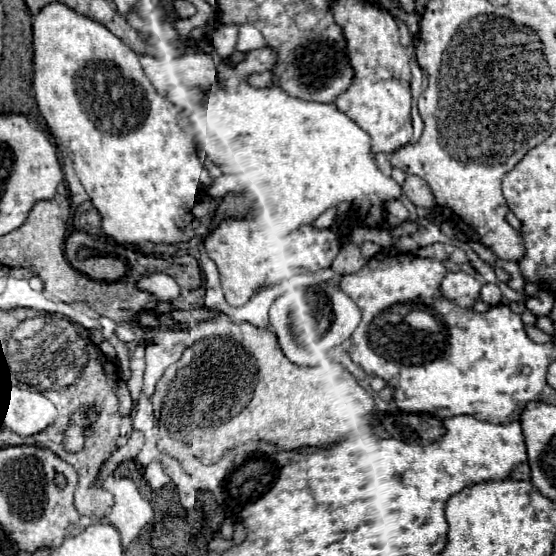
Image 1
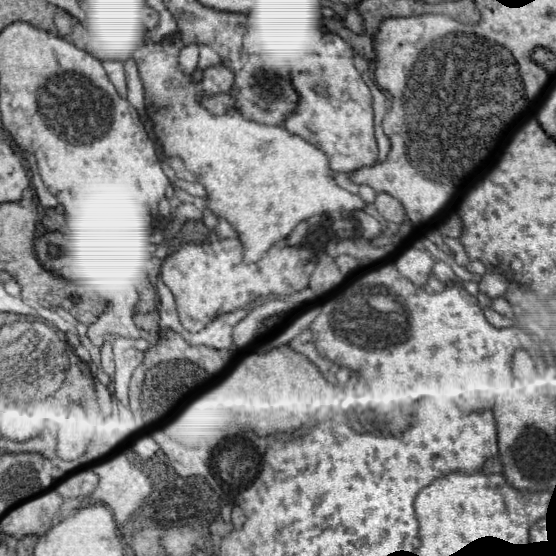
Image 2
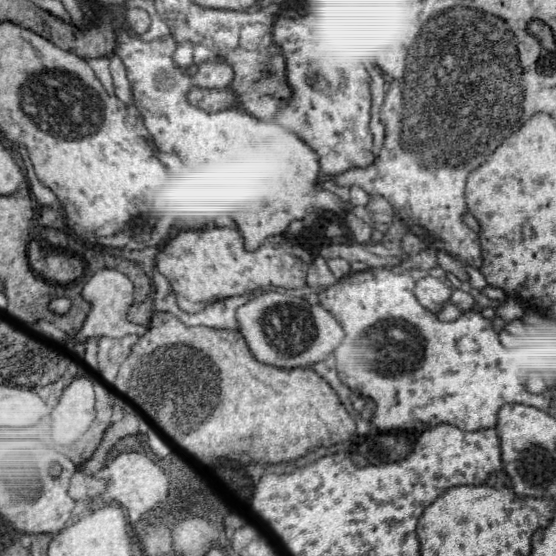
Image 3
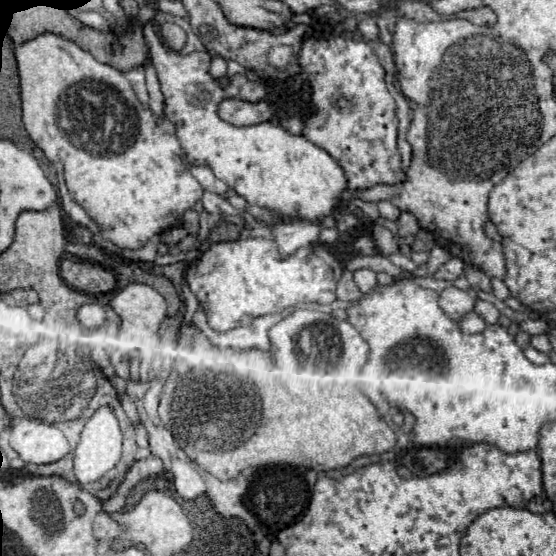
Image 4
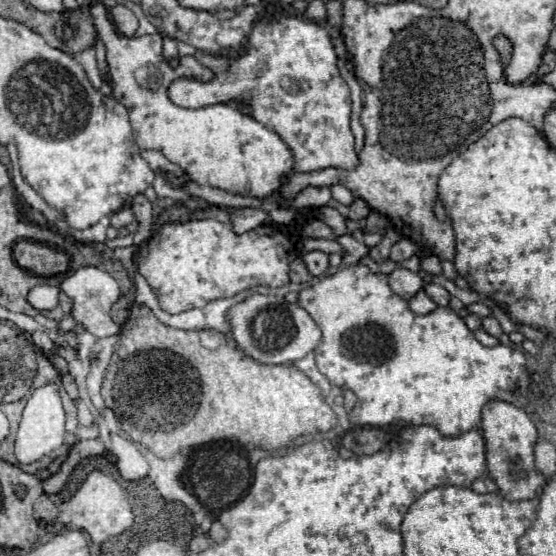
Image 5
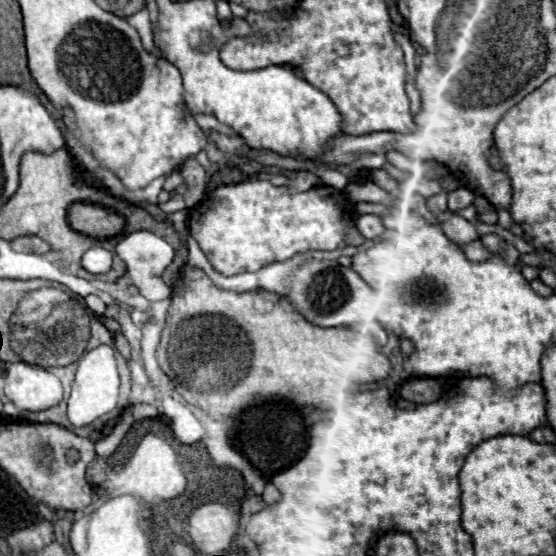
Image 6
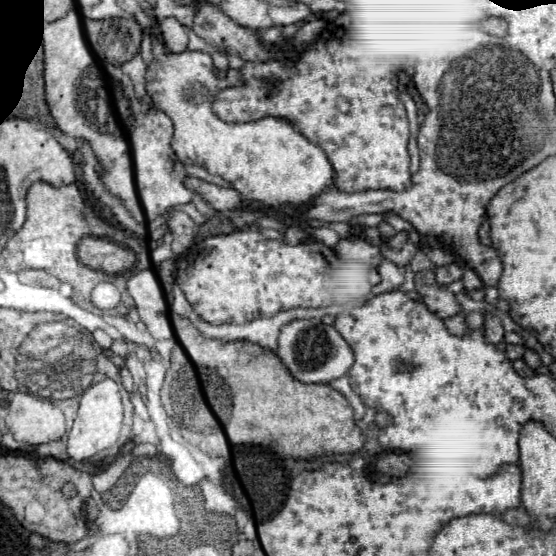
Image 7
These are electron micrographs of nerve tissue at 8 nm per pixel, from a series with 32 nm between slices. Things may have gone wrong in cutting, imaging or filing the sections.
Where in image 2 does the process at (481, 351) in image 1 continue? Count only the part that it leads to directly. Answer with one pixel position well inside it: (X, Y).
(445, 351)

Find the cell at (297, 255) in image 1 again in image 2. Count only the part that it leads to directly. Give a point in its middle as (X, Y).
(207, 281)

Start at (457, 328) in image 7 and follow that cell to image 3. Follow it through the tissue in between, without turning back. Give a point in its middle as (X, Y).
(448, 312)

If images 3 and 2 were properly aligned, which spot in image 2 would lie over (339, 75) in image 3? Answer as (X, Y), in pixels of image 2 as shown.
(342, 88)

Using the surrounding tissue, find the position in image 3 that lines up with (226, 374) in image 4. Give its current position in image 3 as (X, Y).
(185, 355)

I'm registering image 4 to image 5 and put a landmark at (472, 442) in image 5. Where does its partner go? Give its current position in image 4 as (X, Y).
(531, 462)

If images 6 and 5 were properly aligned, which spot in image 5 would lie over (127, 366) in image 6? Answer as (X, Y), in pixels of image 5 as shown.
(74, 403)

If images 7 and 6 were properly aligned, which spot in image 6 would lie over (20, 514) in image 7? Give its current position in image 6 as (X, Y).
(25, 483)

